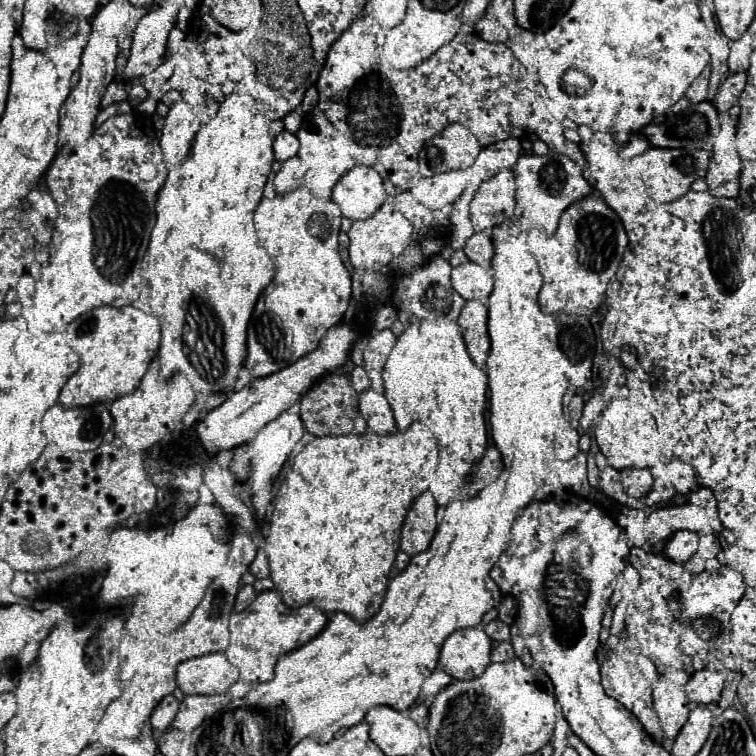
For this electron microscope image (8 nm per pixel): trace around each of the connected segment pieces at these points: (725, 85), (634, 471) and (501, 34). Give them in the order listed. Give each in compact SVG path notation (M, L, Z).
M743 72L729 74L721 82L721 86L717 88L717 94L713 98L713 102L717 104L717 110L719 112L729 112L729 108L739 102L743 88L745 88L745 74Z
M625 468L621 470L621 484L631 500L643 498L651 486L653 486L653 476L647 468Z
M481 18L481 20L477 20L475 28L489 42L507 42L507 38L509 38L507 30L497 20L493 20L493 18Z

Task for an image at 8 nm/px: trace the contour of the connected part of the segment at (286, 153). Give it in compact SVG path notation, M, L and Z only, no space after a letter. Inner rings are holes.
M283 130L279 136L275 136L273 140L273 148L275 148L275 158L279 162L287 160L287 158L293 158L297 154L297 148L299 148L299 140L295 134Z

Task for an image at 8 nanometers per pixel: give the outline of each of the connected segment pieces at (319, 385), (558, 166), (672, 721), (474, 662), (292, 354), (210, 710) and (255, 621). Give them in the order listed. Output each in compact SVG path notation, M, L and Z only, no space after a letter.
M327 372L325 376L319 376L311 386L305 396L301 396L299 404L299 414L305 422L305 428L315 434L315 436L325 436L325 434L349 434L349 432L363 432L367 430L365 418L359 414L359 394L351 386L351 382L339 374L339 372Z
M549 152L545 156L521 156L515 166L515 180L517 180L517 204L523 206L523 216L533 226L543 228L549 236L557 230L559 218L569 204L577 202L585 194L597 194L589 186L583 168L571 158L557 152Z
M661 676L653 688L653 700L665 738L675 738L691 712L691 702L683 688L677 688L671 680Z
M481 626L455 630L443 644L439 668L451 678L469 680L479 676L489 664L491 640Z
M299 186L285 194L275 194L273 198L261 198L255 210L255 230L259 234L259 240L263 248L275 256L275 278L273 278L273 290L263 290L265 304L255 304L253 314L249 320L249 336L247 336L247 356L245 356L245 368L255 376L269 376L281 368L287 368L291 362L297 362L301 356L309 354L319 342L321 336L337 326L349 304L351 304L351 274L345 268L341 254L339 254L339 226L341 226L341 210L339 206L329 198L321 200L315 196L309 188Z
M189 694L181 702L181 708L173 720L173 728L183 732L193 732L201 722L211 719L231 702L229 694Z
M277 590L261 592L251 606L233 614L231 624L231 646L225 650L231 664L235 664L241 672L243 680L251 684L269 682L273 678L275 664L285 652L293 652L301 648L305 642L315 638L327 626L329 618L313 604L303 604L301 608L289 608Z

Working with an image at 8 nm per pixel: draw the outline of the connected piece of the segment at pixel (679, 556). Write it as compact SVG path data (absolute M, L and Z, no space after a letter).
M681 530L675 532L665 548L665 554L675 560L675 562L689 562L691 556L697 552L697 544L699 544L699 534L691 532L691 530Z

